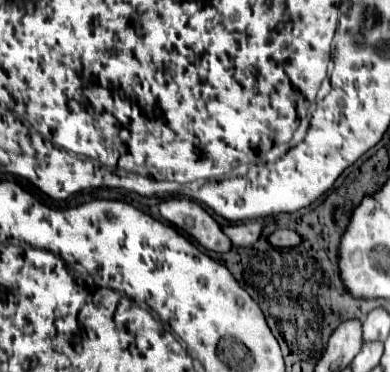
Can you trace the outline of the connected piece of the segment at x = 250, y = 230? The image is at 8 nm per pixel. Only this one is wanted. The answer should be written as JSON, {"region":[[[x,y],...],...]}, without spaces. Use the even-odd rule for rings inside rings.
{"region":[[[258,221],[222,227],[222,231],[230,239],[232,247],[250,247],[250,245],[254,245],[260,237],[260,229],[262,229],[262,225]]]}

